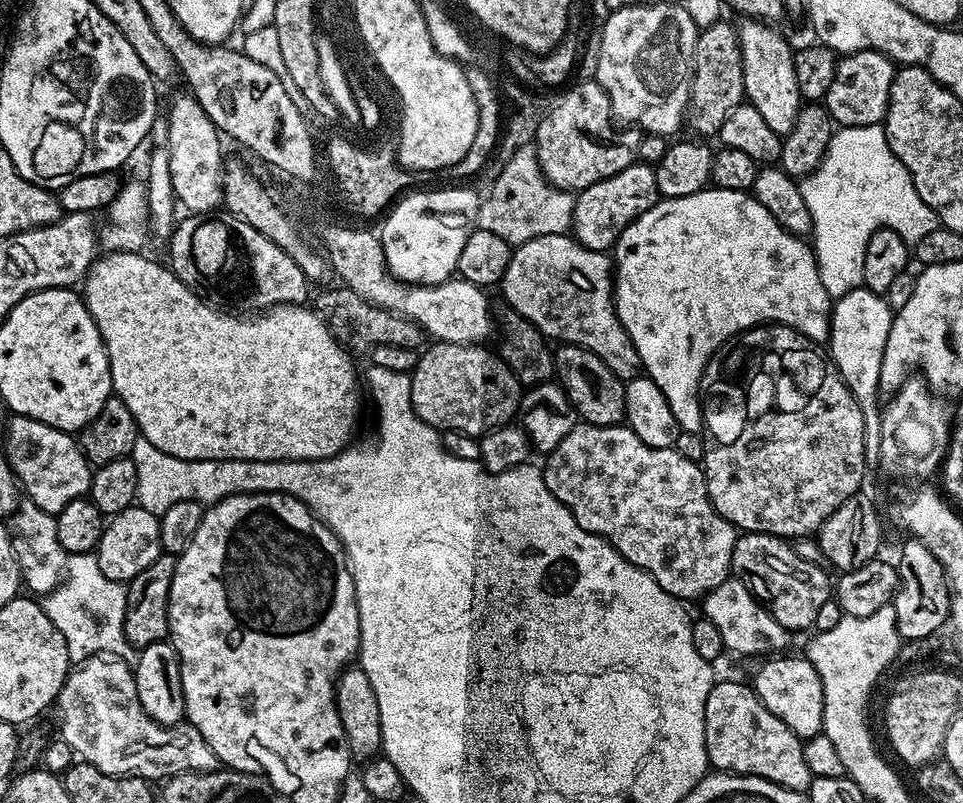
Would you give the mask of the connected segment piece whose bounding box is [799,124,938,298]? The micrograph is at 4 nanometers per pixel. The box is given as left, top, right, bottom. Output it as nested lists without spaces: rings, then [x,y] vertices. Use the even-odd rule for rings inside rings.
[[[880,124],[853,128],[837,127],[819,166],[803,177],[799,186],[802,198],[806,198],[806,206],[812,219],[810,243],[816,254],[818,274],[822,278],[822,286],[826,286],[826,294],[833,298],[844,296],[848,291],[861,287],[866,242],[870,242],[872,235],[880,228],[894,230],[909,246],[914,246],[938,227],[936,212],[930,210],[930,206],[926,206],[922,198],[918,198],[918,190],[906,166],[902,166],[894,150],[890,150],[890,142]]]

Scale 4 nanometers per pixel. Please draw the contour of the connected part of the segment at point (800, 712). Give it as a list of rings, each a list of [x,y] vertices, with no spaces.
[[[780,654],[775,658],[765,659],[765,664],[756,672],[754,687],[766,710],[770,710],[774,718],[782,718],[782,722],[786,722],[786,726],[790,726],[796,736],[806,741],[824,731],[822,680],[818,678],[818,670],[814,670],[812,663],[803,655],[788,655]]]

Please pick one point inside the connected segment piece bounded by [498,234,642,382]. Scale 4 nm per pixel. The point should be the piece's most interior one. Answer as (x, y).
(566, 291)

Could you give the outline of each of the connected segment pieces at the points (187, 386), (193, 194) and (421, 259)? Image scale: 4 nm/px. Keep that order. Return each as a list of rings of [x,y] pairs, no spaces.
[[[111,252],[93,260],[88,275],[82,281],[82,299],[100,327],[100,336],[108,352],[115,399],[121,400],[128,407],[137,429],[142,430],[143,439],[149,440],[158,450],[183,460],[324,460],[336,456],[351,443],[354,430],[354,386],[348,380],[348,358],[319,312],[305,305],[275,304],[267,309],[268,313],[256,318],[230,316],[206,301],[199,300],[175,276],[171,267],[161,264],[156,260],[147,260],[140,252]]]
[[[183,94],[166,112],[168,118],[168,153],[170,154],[170,182],[174,182],[174,194],[179,207],[188,214],[212,214],[221,207],[224,198],[224,178],[226,175],[225,161],[220,161],[220,140],[222,134],[210,122],[210,118],[202,106],[190,94]]]
[[[448,187],[452,188],[436,188],[433,192],[405,195],[397,199],[383,217],[384,225],[378,228],[380,248],[384,252],[384,267],[393,280],[413,285],[441,284],[443,280],[453,279],[458,266],[458,254],[462,254],[466,238],[474,230],[480,200],[471,187]]]

